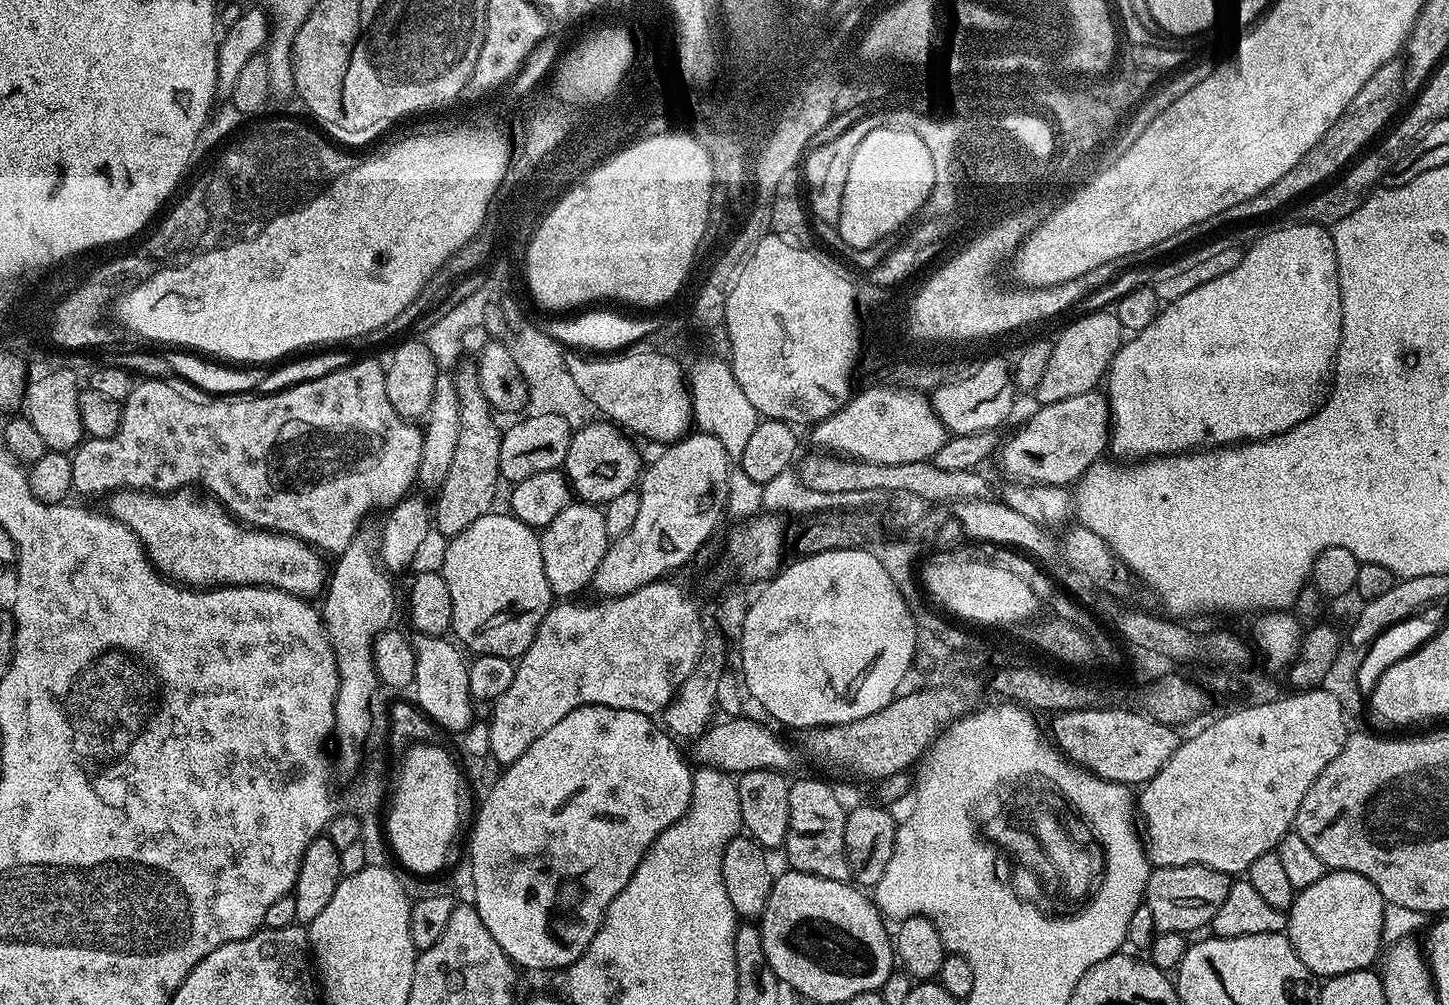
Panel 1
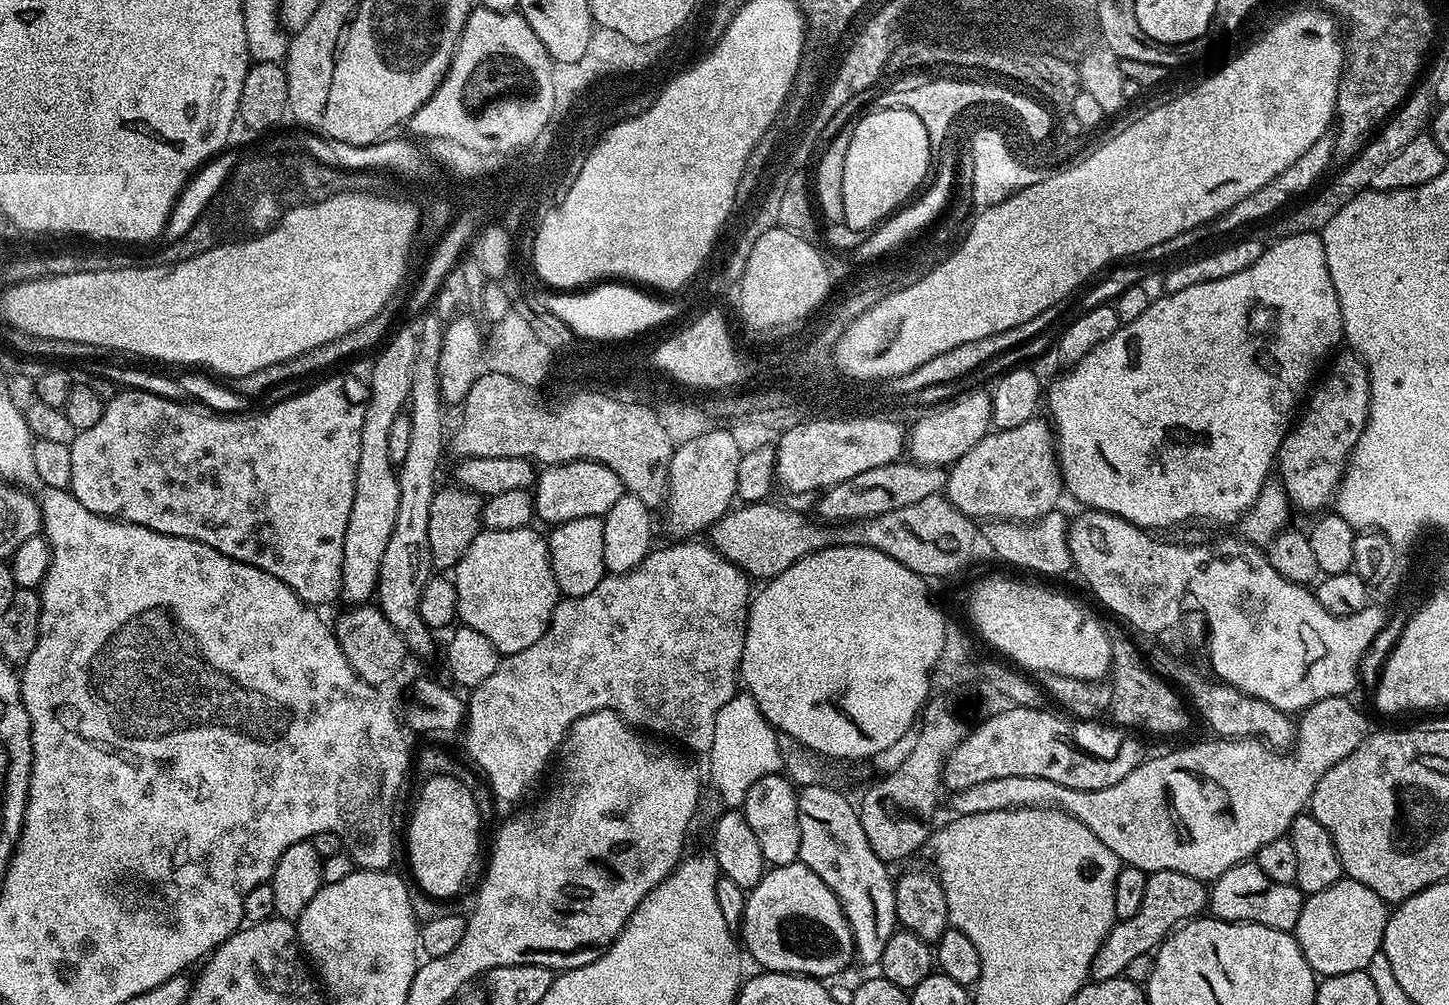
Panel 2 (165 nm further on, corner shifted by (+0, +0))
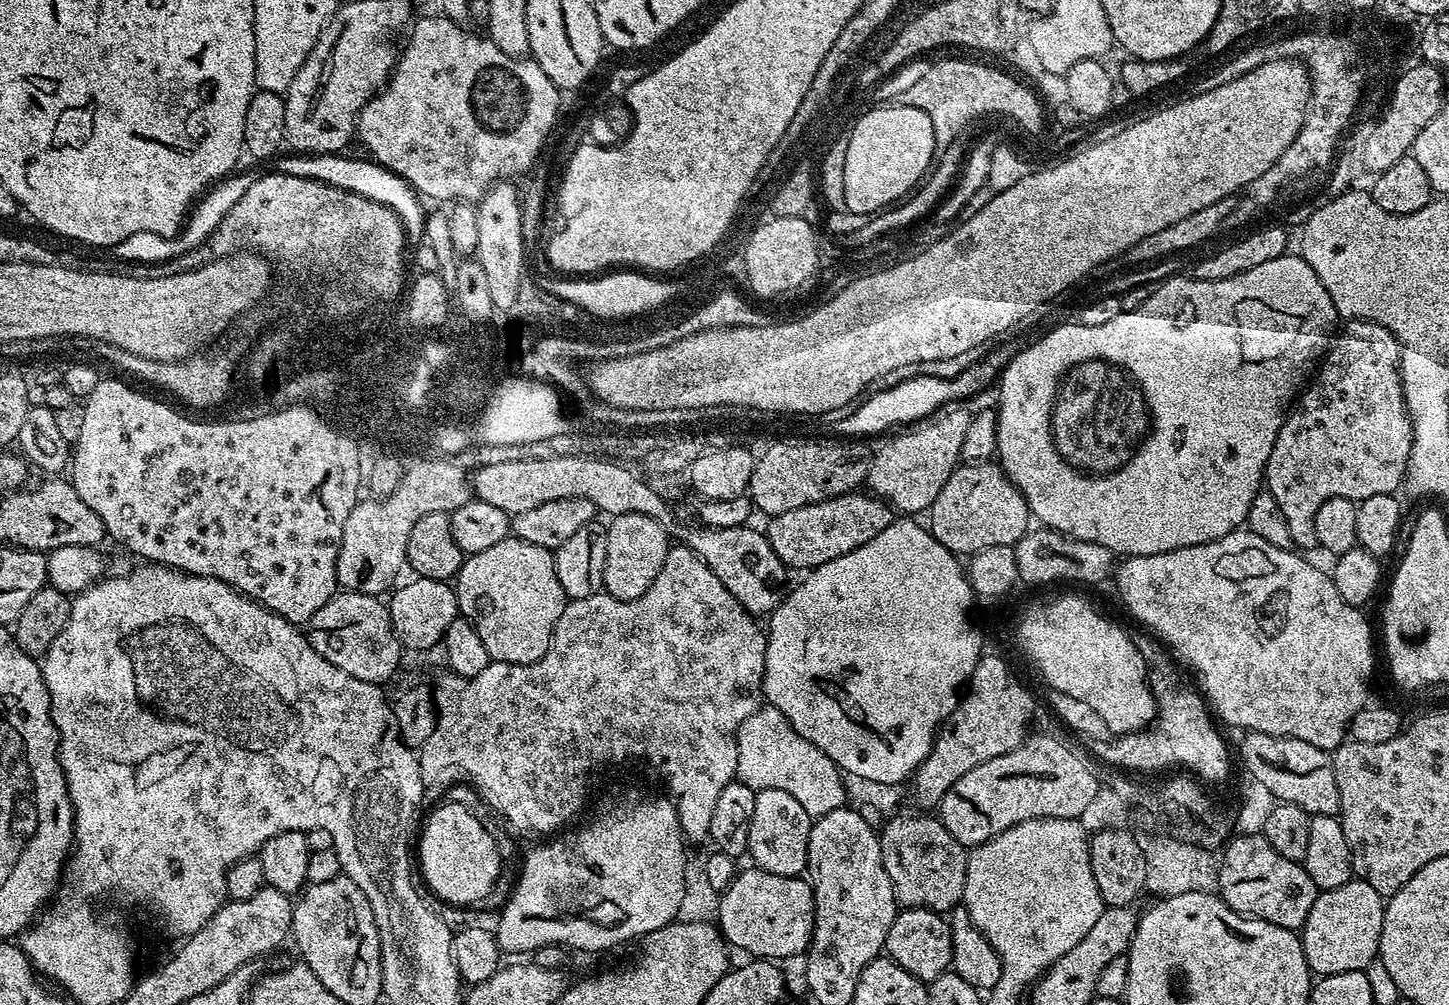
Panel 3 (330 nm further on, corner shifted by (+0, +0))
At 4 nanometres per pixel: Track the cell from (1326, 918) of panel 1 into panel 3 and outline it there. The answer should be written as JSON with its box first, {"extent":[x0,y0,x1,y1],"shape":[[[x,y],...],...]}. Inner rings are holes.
{"extent":[1302,878,1385,977],"shape":[[[1355,878],[1317,895],[1302,929],[1306,962],[1317,977],[1363,972],[1377,959],[1385,903],[1385,897],[1380,896],[1374,886]]]}

